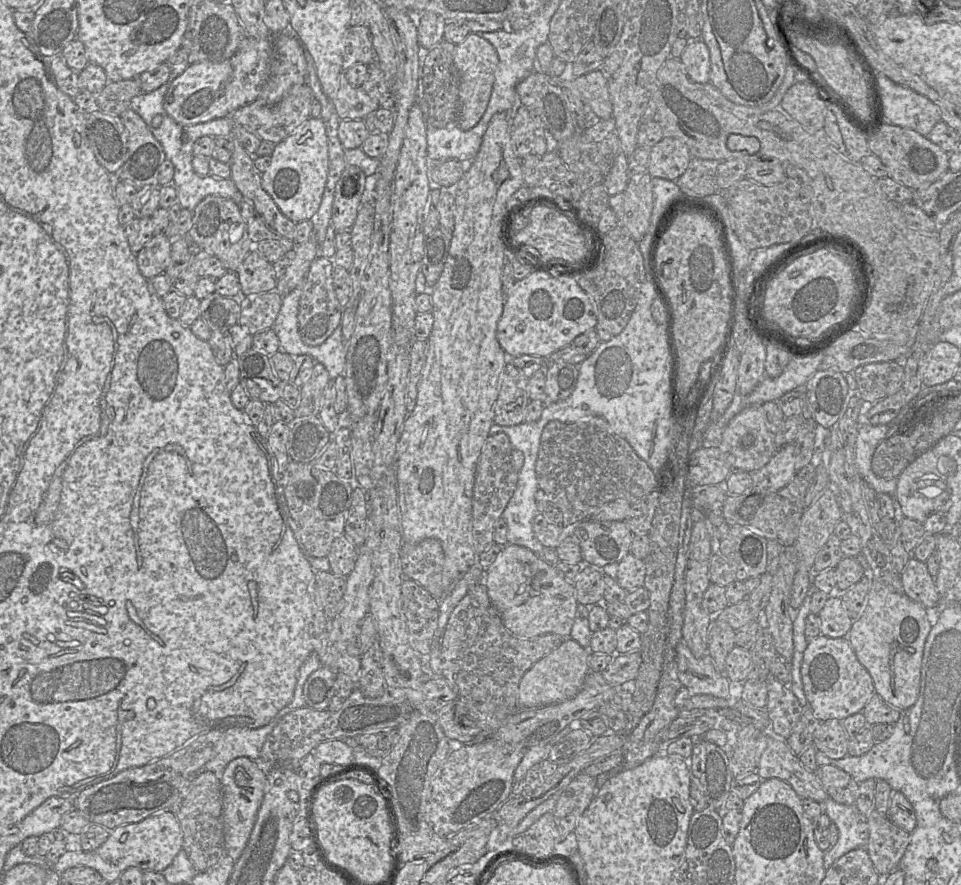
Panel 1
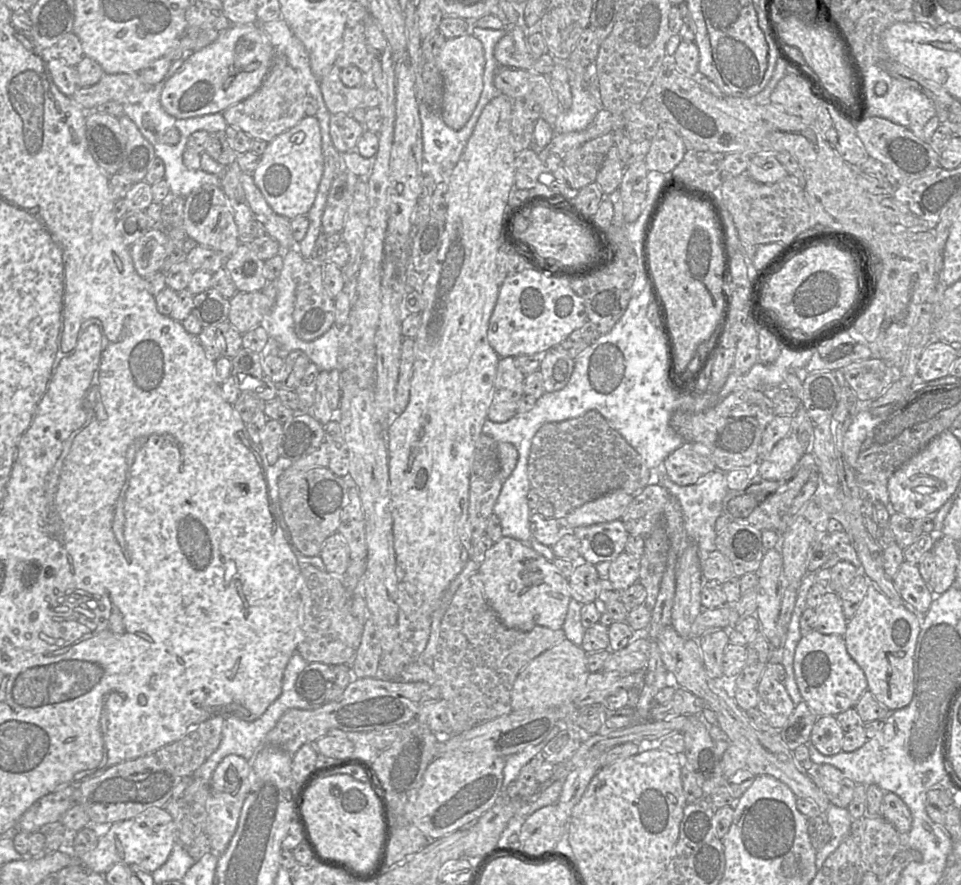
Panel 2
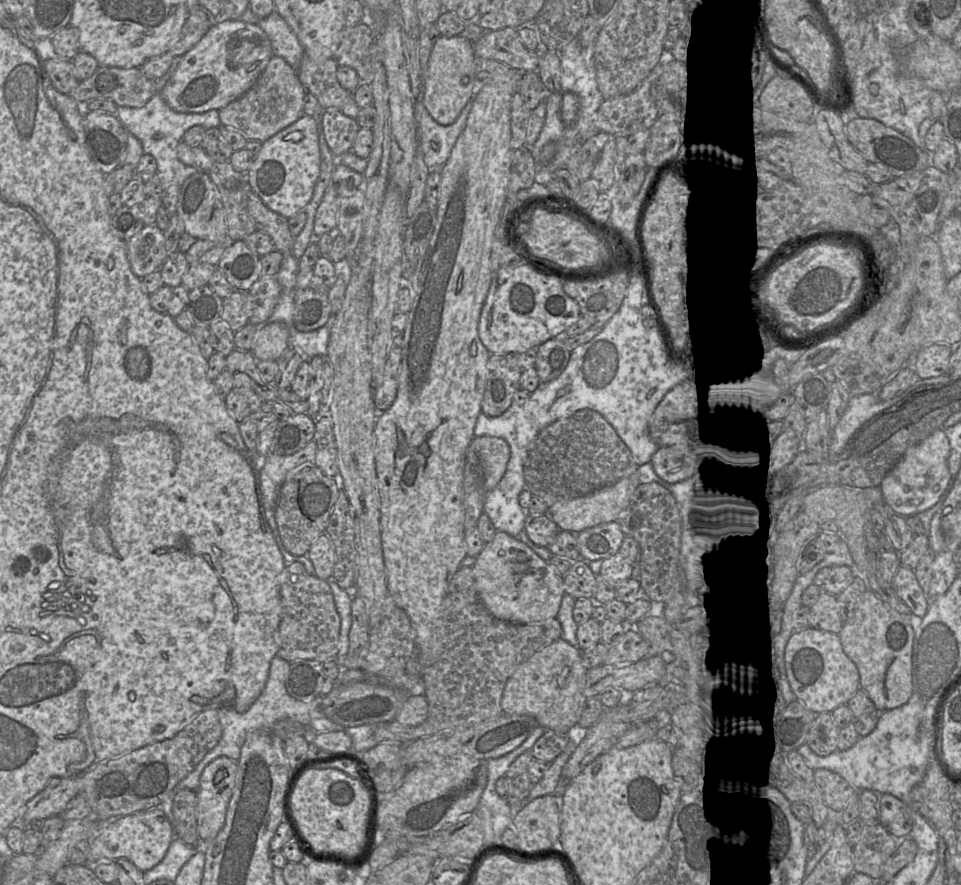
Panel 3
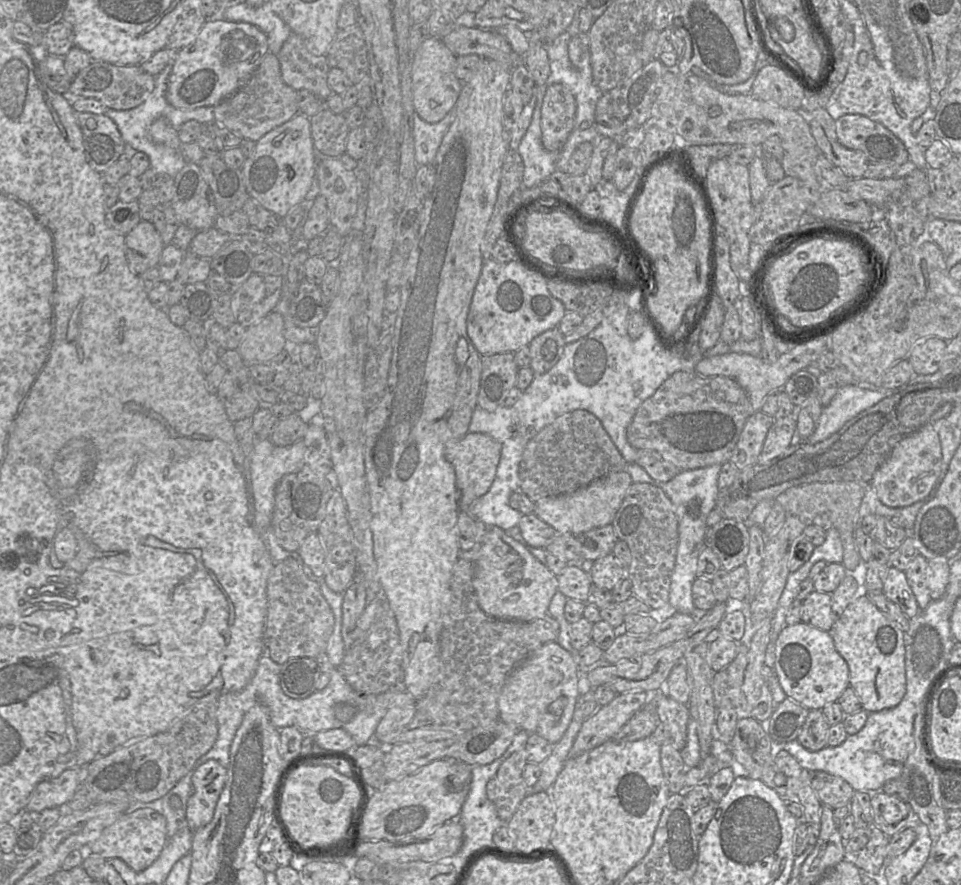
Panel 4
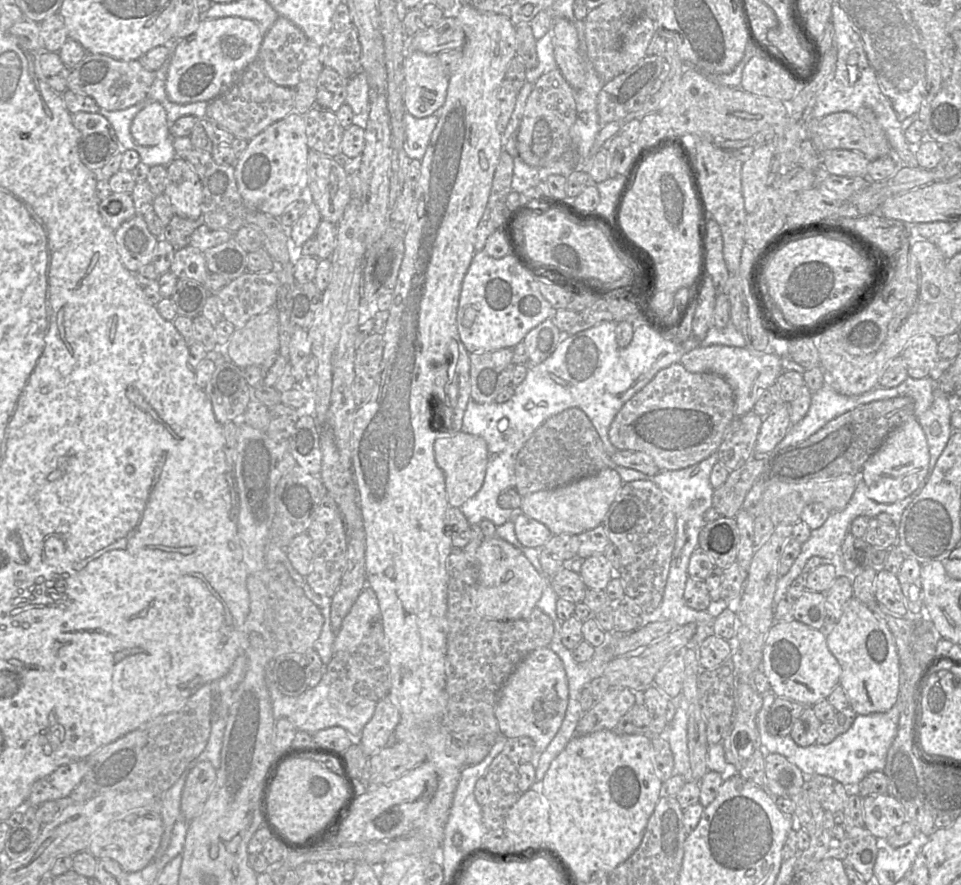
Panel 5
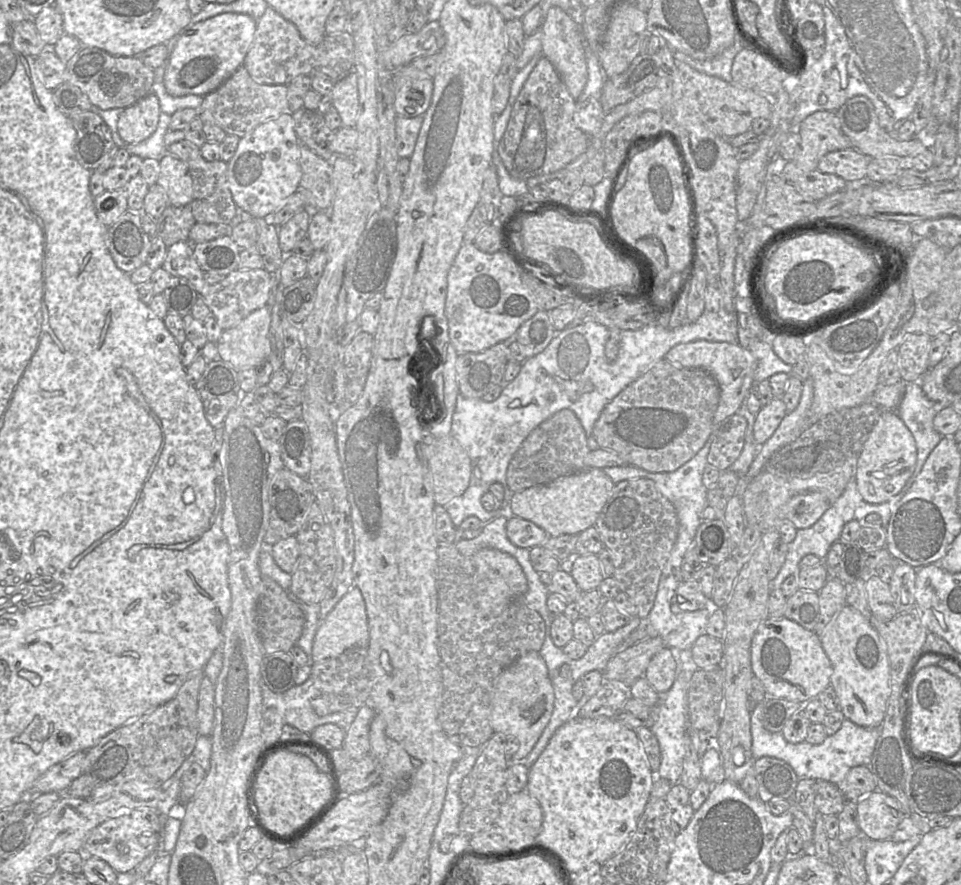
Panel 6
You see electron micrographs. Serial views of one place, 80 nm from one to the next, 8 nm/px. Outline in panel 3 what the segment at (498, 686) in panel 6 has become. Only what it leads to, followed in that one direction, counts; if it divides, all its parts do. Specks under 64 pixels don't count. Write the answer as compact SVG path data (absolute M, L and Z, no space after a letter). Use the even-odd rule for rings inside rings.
M560 638L536 652L514 671L503 691L502 712L530 716L546 730L566 734L578 725L581 717L586 700L583 688L587 672L583 652Z

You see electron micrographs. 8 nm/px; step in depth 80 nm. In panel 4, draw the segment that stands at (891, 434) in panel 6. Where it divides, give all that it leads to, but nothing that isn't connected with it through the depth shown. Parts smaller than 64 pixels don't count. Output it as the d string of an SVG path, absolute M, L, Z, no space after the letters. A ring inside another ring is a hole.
M933 423L901 439L889 457L875 472L870 485L880 501L893 508L907 507L925 501L935 491L941 479L942 449Z

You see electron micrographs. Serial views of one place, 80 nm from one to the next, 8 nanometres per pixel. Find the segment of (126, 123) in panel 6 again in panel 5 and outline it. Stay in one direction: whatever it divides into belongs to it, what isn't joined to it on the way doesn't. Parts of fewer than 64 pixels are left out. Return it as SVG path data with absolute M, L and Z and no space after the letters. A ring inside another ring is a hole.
M151 102L134 117L131 127L134 141L142 146L155 146L170 136L166 111L158 102Z

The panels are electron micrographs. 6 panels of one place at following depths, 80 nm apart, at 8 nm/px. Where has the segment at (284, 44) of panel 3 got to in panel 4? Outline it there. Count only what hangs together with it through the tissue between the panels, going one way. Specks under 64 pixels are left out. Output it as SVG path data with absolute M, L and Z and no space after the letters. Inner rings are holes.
M246 1L228 7L225 20L242 21L257 26L266 36L269 52L277 54L292 33L288 25L271 9L268 3L250 6Z

